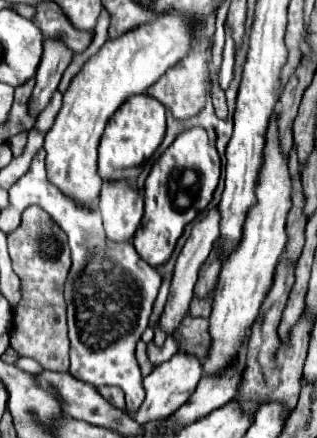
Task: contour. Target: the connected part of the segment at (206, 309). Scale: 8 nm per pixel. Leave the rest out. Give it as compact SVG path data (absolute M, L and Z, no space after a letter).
M193 298L193 302L191 302L191 314L193 314L193 316L209 318L209 312L211 312L211 304L209 304L207 300L197 300L197 298Z

